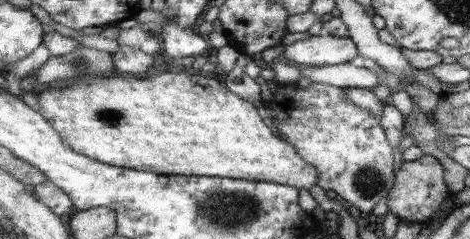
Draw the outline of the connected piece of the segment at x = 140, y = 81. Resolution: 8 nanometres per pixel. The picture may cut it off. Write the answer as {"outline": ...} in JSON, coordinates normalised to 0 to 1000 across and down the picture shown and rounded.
{"outline":[[[385,293],[311,318],[249,310],[143,351],[147,360],[138,368],[96,377],[79,402],[87,477],[160,636],[209,678],[347,732],[487,736],[491,749],[587,757],[589,770],[623,774],[653,799],[679,770],[674,711],[638,653],[628,611],[606,594],[560,510],[543,435],[487,381],[485,360],[457,322],[440,326],[432,305],[406,318]]]}

